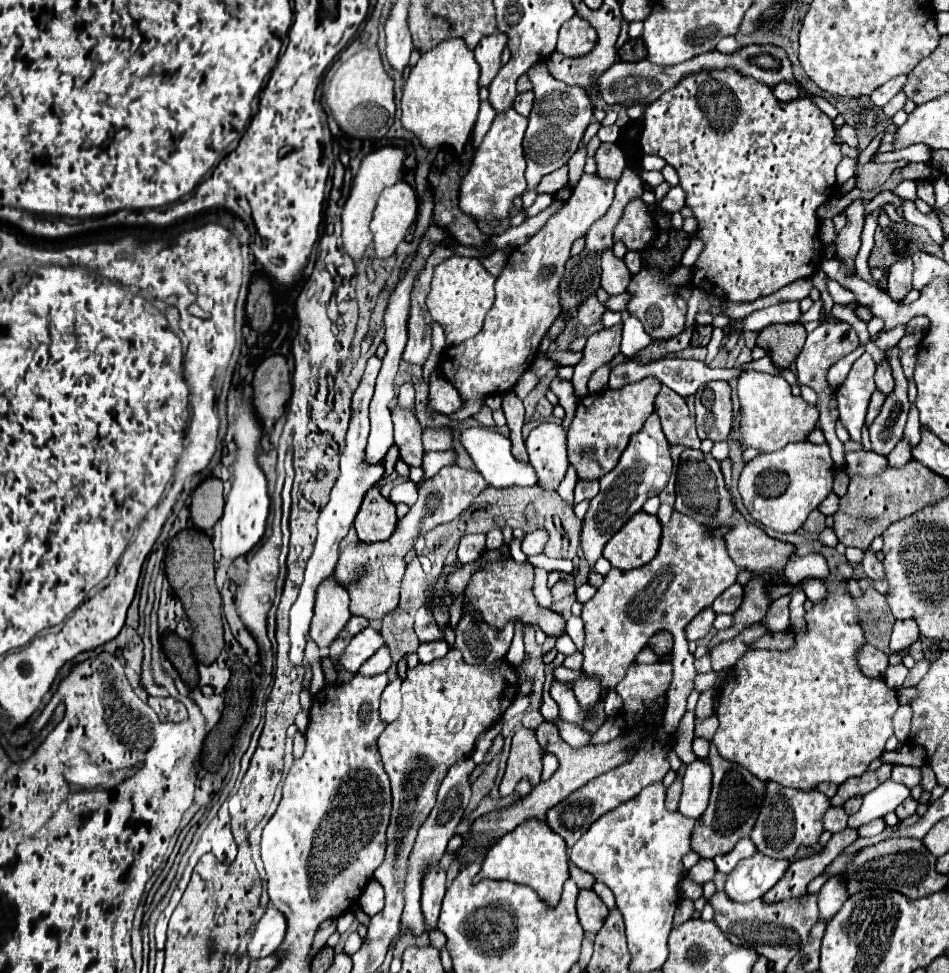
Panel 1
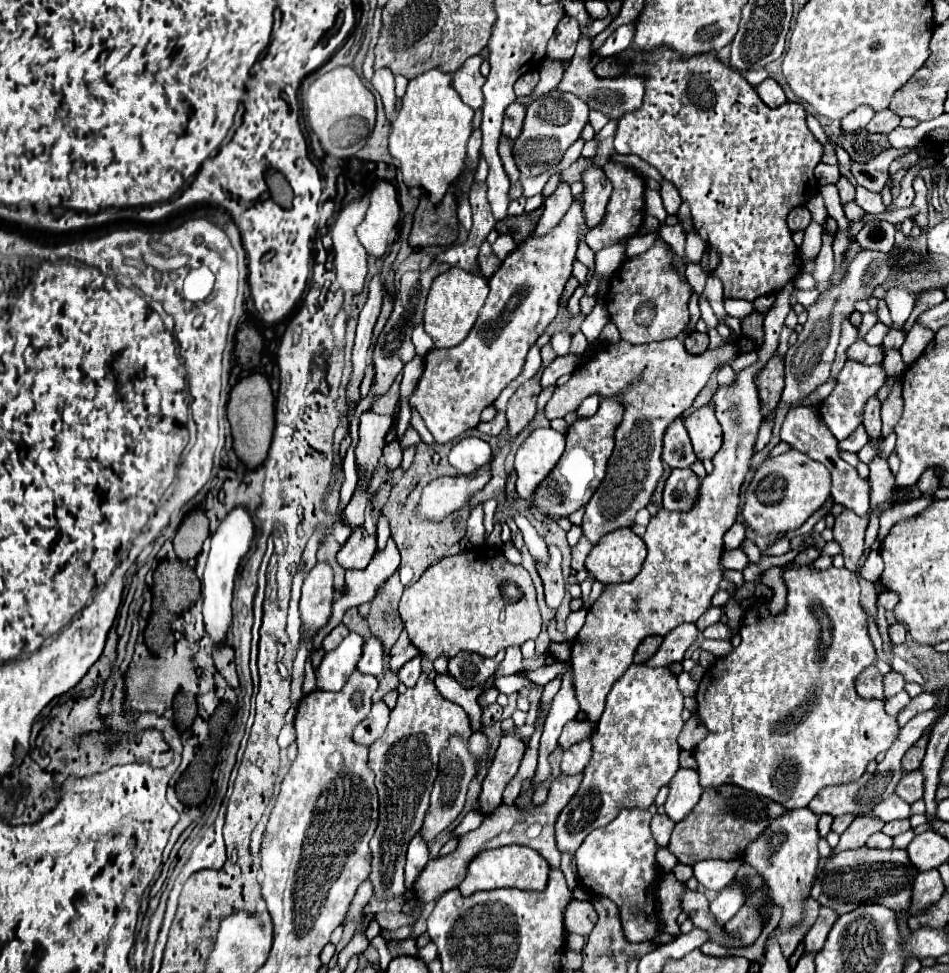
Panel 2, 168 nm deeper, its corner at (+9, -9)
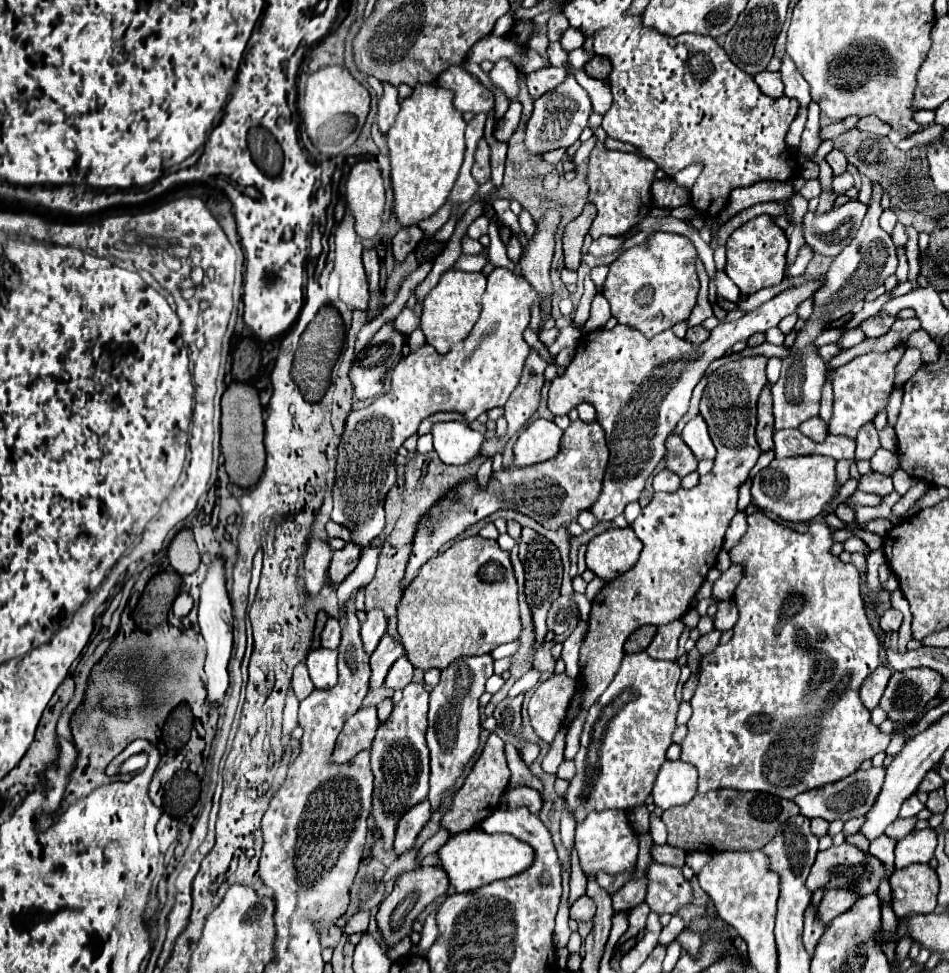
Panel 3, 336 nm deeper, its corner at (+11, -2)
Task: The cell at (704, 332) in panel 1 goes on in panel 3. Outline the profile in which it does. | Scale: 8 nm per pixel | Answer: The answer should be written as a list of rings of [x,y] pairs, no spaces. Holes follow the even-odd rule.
[[[694,326],[694,328],[688,328],[686,340],[694,342],[694,344],[702,344],[704,340],[708,340],[708,336],[710,336],[710,332],[704,326]]]

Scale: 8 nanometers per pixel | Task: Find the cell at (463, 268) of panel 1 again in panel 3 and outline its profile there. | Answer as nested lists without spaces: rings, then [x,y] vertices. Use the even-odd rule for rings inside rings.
[[[454,268],[448,270],[424,298],[422,332],[426,336],[426,344],[434,346],[438,354],[446,354],[452,348],[452,344],[464,340],[480,316],[484,290],[486,278],[480,272],[462,272]]]

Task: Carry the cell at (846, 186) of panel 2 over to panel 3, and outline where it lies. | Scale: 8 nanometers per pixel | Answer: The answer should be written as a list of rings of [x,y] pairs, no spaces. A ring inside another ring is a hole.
[[[832,150],[828,156],[826,156],[826,162],[830,164],[830,168],[834,170],[834,176],[840,176],[842,172],[846,172],[846,166],[848,166],[848,160],[846,156],[840,152],[840,150]]]

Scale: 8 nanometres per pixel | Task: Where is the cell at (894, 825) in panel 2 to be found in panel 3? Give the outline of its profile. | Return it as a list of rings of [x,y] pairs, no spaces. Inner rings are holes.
[[[896,818],[896,820],[886,828],[886,836],[892,838],[892,840],[904,838],[906,834],[910,834],[910,832],[914,830],[916,820],[918,820],[918,818]]]

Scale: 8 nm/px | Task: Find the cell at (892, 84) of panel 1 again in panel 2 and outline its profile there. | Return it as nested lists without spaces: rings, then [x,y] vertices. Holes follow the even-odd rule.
[[[860,105],[858,109],[854,109],[854,113],[848,113],[844,119],[842,119],[842,129],[844,131],[858,131],[858,129],[864,129],[870,119],[874,115],[874,109],[866,107],[866,105]]]

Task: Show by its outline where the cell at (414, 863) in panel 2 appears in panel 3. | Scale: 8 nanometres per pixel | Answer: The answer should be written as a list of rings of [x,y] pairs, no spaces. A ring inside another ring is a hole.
[[[420,802],[416,806],[412,806],[398,822],[396,826],[396,834],[394,834],[394,850],[396,854],[404,854],[412,848],[418,832],[424,828],[424,824],[428,822],[432,810],[430,810],[430,802]]]

